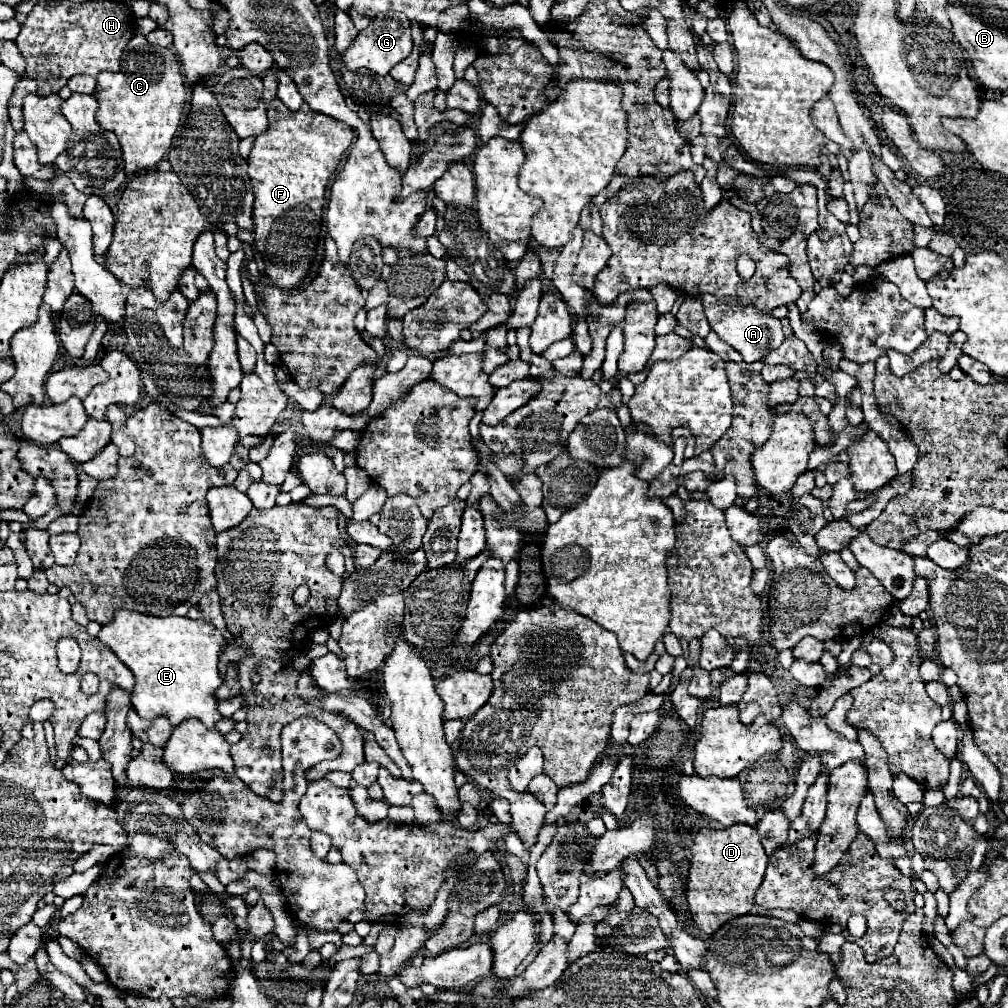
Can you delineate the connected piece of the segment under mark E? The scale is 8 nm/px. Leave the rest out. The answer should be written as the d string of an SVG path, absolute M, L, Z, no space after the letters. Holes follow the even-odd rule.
M121 609L115 613L113 623L101 627L97 637L133 671L137 683L131 695L131 703L139 717L167 717L173 727L183 719L197 717L205 723L207 729L215 729L217 721L223 719L217 709L219 699L215 693L223 685L219 661L221 653L227 647L227 641L211 623L193 621L189 617L155 619L153 615ZM153 621L165 621L163 629L167 629L167 637L155 635Z

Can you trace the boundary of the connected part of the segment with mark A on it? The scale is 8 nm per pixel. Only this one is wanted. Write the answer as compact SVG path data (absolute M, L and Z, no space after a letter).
M703 295L701 297L705 307L705 317L711 325L711 329L727 343L731 343L733 349L737 349L747 363L761 361L769 351L777 349L783 343L783 331L781 331L781 319L775 319L771 313L759 311L753 303L741 303L733 297L717 299L715 295Z

